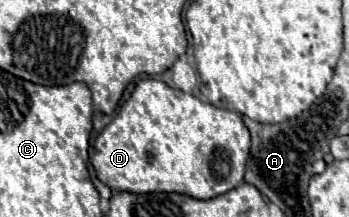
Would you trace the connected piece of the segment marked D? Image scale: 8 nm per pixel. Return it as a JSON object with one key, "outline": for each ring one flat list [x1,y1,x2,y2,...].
{"outline":[[141,79,137,85,135,85,135,91,131,93,131,97,121,105,119,113,115,115,115,119,99,133,99,137,95,139,95,153,91,157,91,165,95,167,95,173,97,173,97,179,105,185,109,185,113,191,129,191,129,193,183,193,183,195,189,195,189,197,195,197,195,199,213,199,217,195,223,195,227,191,231,191,233,187,237,187,241,181,243,181,243,173,245,173,245,163,247,163,247,157,249,157,249,147,251,147,251,139,249,139,249,129,245,127,243,119,239,113,235,111,227,111,227,109,219,109,211,103,205,103,189,93,183,93,179,89,173,89,169,87,167,83,163,81,157,81,157,79]]}

